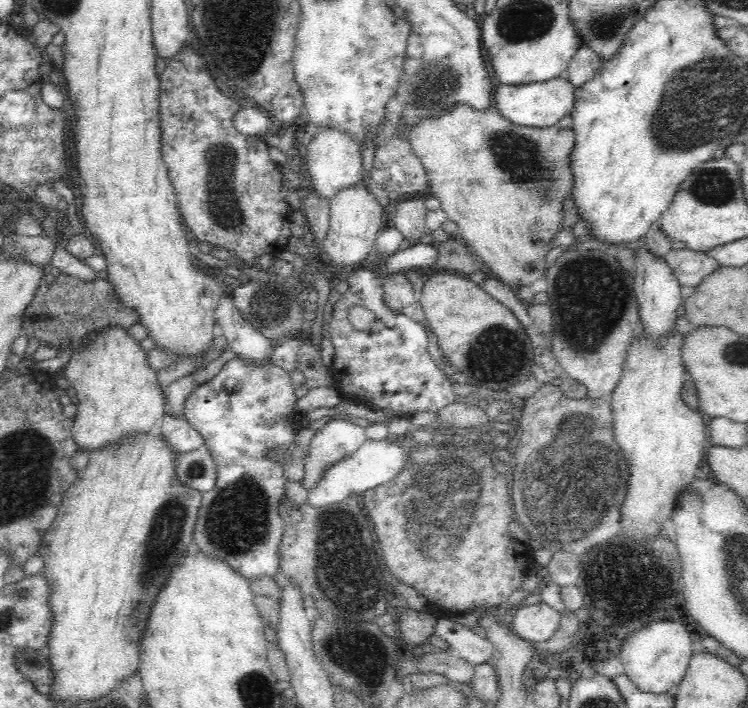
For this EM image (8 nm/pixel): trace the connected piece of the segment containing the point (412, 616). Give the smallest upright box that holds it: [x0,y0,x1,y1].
[399,608,438,645]

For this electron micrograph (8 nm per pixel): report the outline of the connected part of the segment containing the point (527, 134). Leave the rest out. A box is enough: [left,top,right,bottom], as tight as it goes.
[410,105,576,292]

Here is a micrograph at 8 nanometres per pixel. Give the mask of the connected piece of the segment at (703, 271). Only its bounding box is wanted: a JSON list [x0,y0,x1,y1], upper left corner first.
[664,245,720,287]

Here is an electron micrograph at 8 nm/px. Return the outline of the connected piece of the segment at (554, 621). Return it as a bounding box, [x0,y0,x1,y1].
[510,601,561,640]

